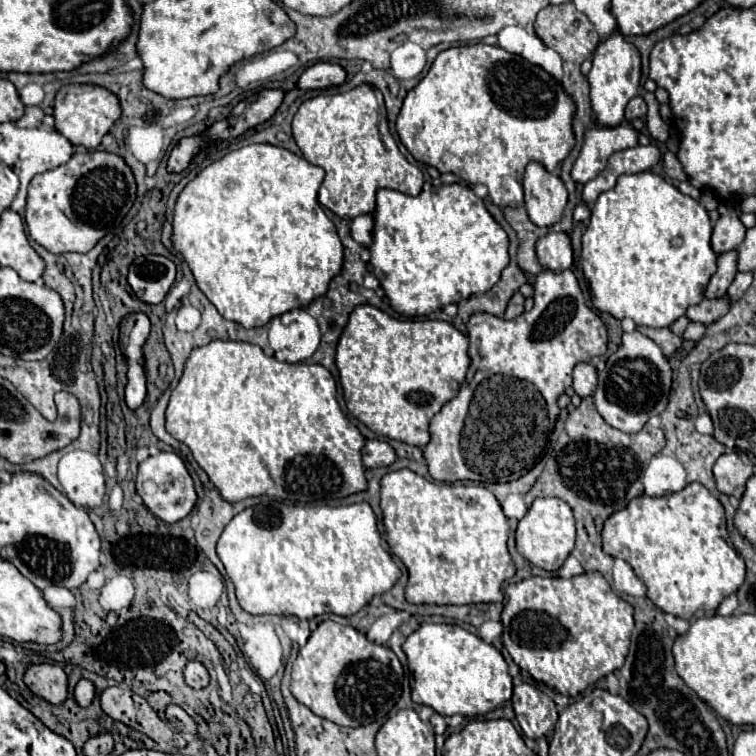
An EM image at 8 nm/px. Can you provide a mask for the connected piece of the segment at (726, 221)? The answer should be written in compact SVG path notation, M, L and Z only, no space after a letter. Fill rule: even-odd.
M721 203L719 205L721 219L713 227L713 237L711 237L711 247L717 255L733 251L739 247L739 243L745 237L745 227L739 221L739 207L731 203Z

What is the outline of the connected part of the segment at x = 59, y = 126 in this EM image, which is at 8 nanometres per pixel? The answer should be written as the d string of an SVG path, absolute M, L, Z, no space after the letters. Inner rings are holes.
M63 85L53 103L53 117L55 117L55 129L71 141L71 145L83 145L85 149L93 151L99 147L103 135L111 129L111 125L121 117L119 99L97 85Z

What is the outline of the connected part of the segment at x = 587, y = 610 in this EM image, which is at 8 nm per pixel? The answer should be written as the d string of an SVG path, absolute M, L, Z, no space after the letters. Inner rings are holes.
M593 571L571 579L531 577L507 585L505 593L503 645L535 681L575 697L623 665L633 629L633 607L611 591L601 573Z

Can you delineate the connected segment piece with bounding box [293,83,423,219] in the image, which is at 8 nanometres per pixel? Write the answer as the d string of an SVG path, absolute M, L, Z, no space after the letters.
M363 83L337 95L319 95L305 101L293 119L293 137L303 157L325 169L319 203L343 219L373 213L375 191L381 187L419 195L423 173L399 151L397 143L383 141L379 131L379 93Z

